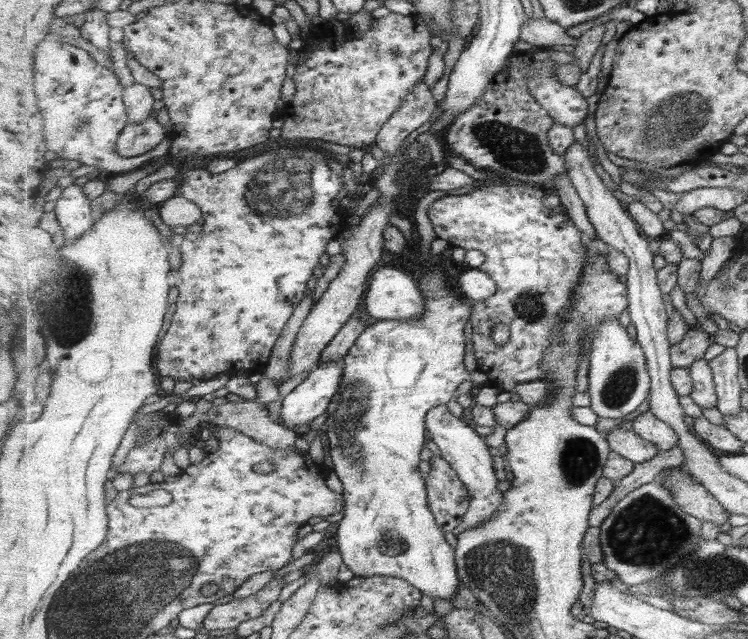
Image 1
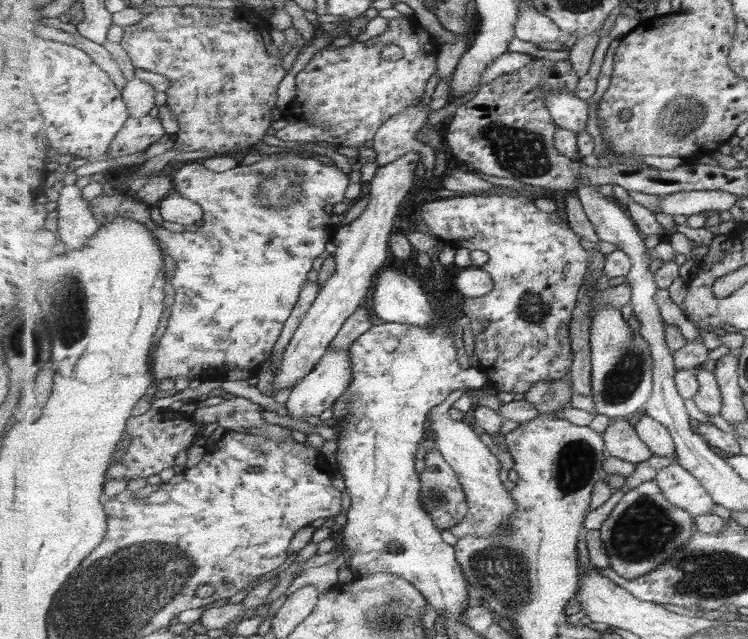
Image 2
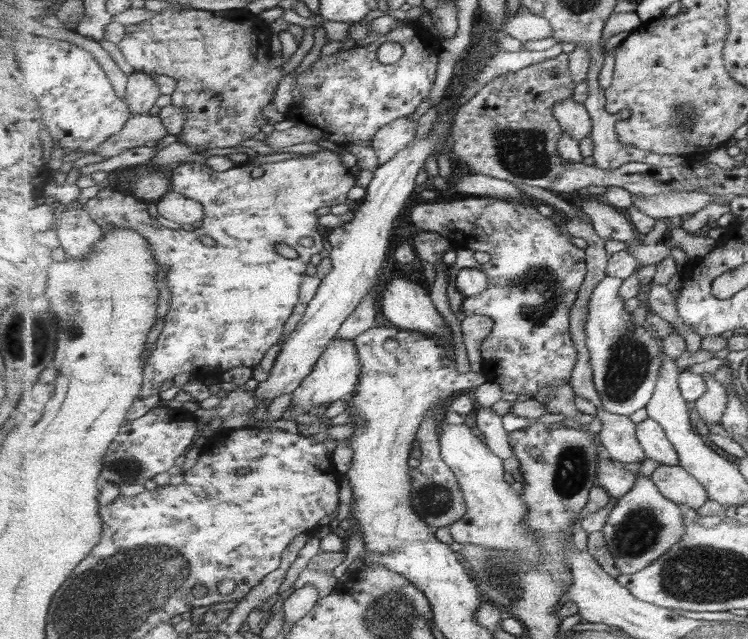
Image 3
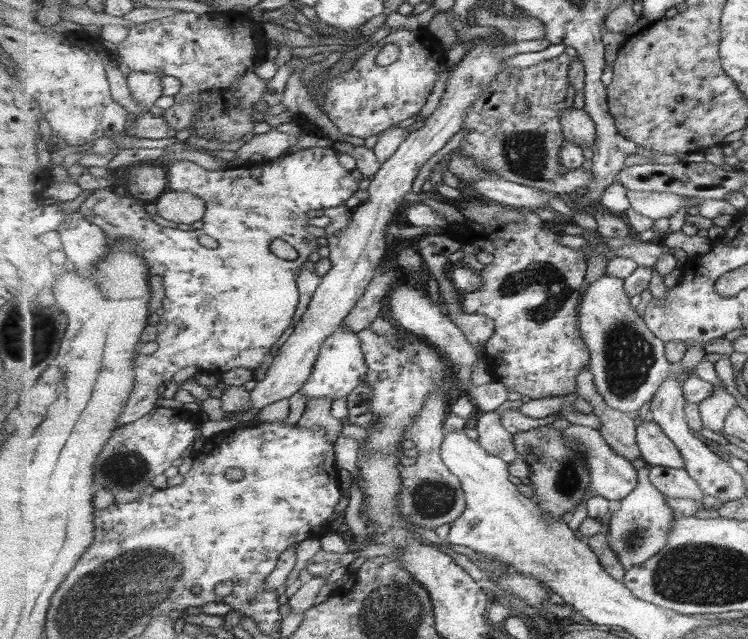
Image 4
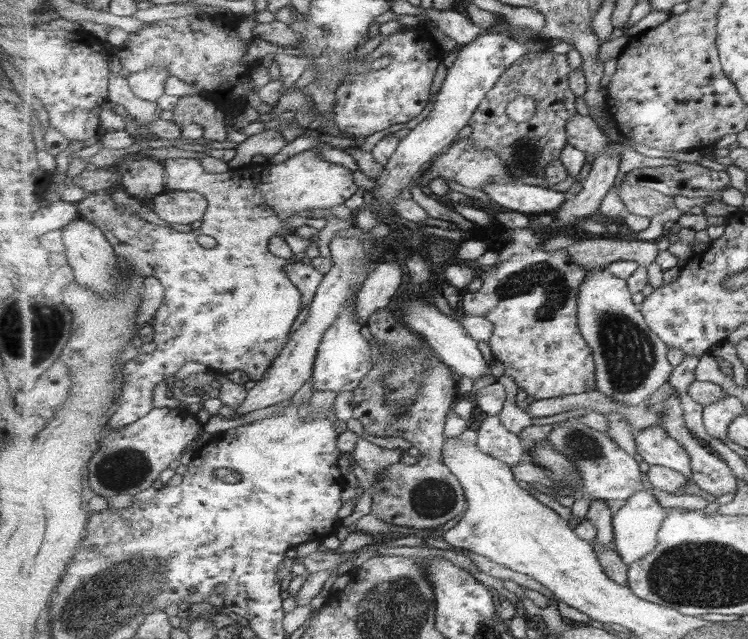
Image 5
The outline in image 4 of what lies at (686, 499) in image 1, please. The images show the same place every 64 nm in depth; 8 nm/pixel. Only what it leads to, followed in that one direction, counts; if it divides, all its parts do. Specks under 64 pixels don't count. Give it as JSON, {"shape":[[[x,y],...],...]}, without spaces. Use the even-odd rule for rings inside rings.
{"shape":[[[653,466],[653,469],[650,470],[649,480],[666,497],[703,500],[703,496],[706,494],[686,469]]]}

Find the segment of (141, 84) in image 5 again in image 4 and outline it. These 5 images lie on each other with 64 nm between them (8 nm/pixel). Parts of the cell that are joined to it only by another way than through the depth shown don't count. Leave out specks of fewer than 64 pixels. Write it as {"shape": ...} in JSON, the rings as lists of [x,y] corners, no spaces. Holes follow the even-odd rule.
{"shape":[[[132,71],[128,76],[133,98],[149,110],[164,95],[161,73],[141,73]]]}

